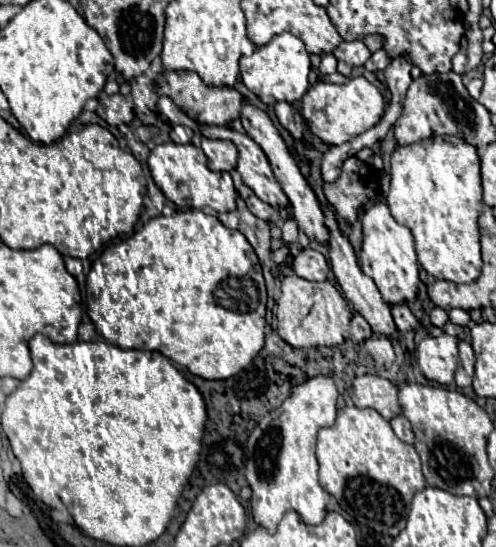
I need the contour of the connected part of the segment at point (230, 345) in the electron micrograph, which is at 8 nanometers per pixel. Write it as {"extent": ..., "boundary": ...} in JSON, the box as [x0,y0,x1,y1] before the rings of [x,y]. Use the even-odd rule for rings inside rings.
{"extent":[86,209,266,379],"boundary":[[[190,209],[190,211],[176,211],[170,217],[158,215],[150,219],[140,231],[136,231],[132,237],[126,241],[120,241],[116,245],[110,245],[108,249],[102,251],[102,255],[94,261],[92,269],[86,277],[86,305],[88,305],[88,315],[96,329],[104,335],[104,339],[112,345],[118,345],[122,349],[146,349],[146,351],[160,351],[166,355],[170,361],[188,367],[190,373],[204,377],[204,379],[228,379],[246,369],[252,359],[258,355],[258,351],[264,345],[264,325],[266,325],[266,287],[264,287],[264,277],[258,257],[252,249],[252,245],[246,241],[246,237],[240,231],[232,231],[224,227],[218,217],[206,215],[200,209]]]}

